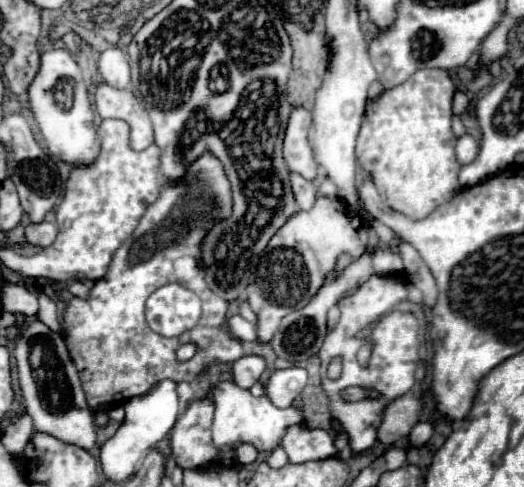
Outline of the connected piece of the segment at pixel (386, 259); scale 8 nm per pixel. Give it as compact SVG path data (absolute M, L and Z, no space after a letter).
M375 249L373 267L377 275L399 275L403 273L403 259L395 249Z

